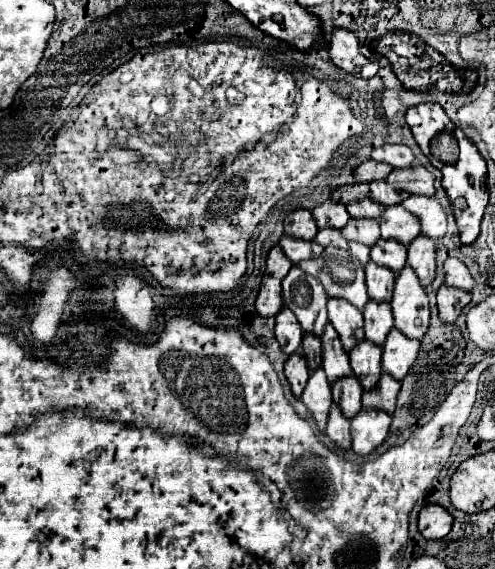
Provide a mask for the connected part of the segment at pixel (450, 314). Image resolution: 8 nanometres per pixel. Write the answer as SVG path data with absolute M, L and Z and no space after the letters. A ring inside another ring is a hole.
M441 285L437 293L437 307L439 307L439 319L453 323L461 309L471 301L471 293L465 293L463 289L453 289L451 285Z

